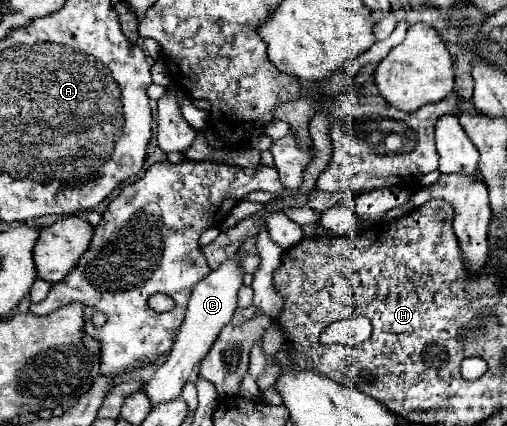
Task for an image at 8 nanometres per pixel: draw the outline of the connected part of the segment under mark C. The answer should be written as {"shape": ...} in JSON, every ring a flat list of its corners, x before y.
{"shape":[[240,248,234,256,226,258,216,270,212,270,192,292,190,302,188,302,188,310,186,310,186,318,182,322,182,326,178,328,178,336,174,338,174,346,168,354,168,360,164,362,164,366,160,366,154,376,150,378,150,382,144,386,146,394,150,396,152,404,156,406,158,402,166,402,166,400,174,400,180,396,184,384,188,382,190,372,194,370,194,366,198,366,204,358,206,352,210,352,210,348,214,346,214,342,218,340,220,332,224,326,230,324,234,310,236,310,236,298,238,298,238,290,242,288,242,260,246,258,246,250]]}

